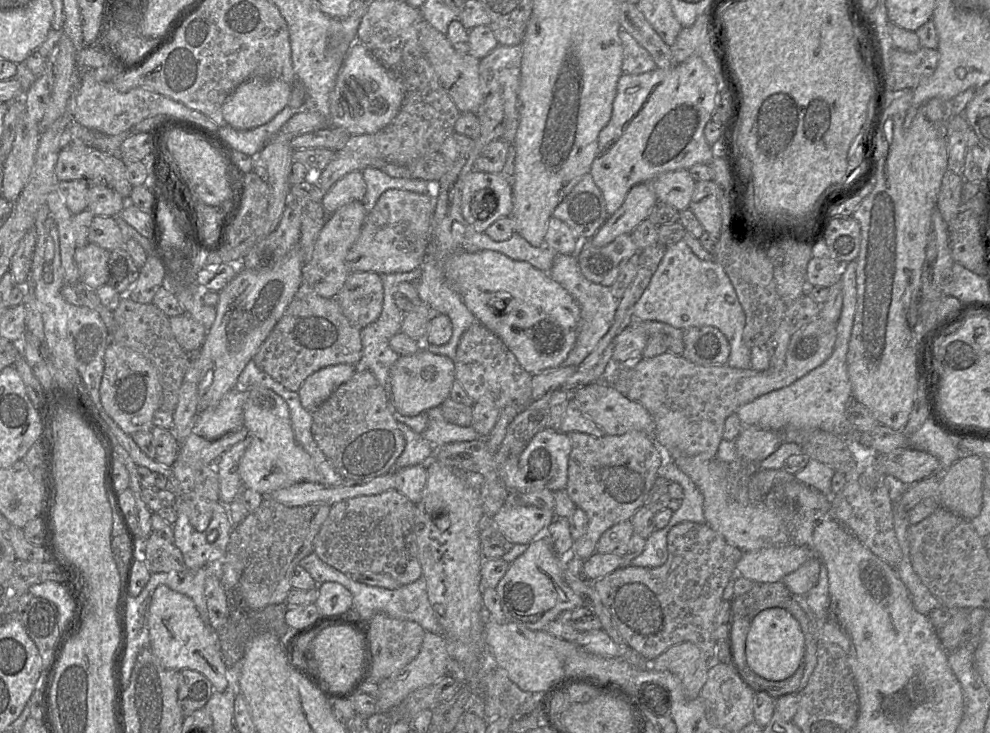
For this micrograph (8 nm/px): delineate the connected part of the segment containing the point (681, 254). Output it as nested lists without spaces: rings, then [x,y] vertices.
[[[683,239],[666,247],[648,286],[634,305],[632,316],[636,321],[659,321],[681,330],[695,326],[716,327],[730,346],[727,365],[750,368],[750,349],[742,337],[746,317],[729,277],[715,259],[700,259]]]

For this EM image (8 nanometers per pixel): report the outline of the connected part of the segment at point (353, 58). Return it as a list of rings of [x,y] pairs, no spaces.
[[[357,40],[349,48],[330,93],[330,123],[351,135],[376,133],[398,114],[405,93],[402,80]]]

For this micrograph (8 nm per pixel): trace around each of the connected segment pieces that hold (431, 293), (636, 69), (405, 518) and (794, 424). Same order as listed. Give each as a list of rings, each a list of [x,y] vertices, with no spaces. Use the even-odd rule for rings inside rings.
[[[430,243],[427,258],[420,267],[421,270],[420,279],[414,284],[415,289],[419,294],[423,303],[426,303],[437,314],[447,315],[450,318],[452,324],[452,336],[446,344],[438,346],[428,343],[428,345],[426,345],[426,349],[432,352],[433,354],[447,356],[452,360],[454,360],[456,356],[458,343],[460,341],[462,334],[472,324],[477,322],[476,317],[463,303],[460,295],[449,285],[444,274],[445,260],[447,259],[448,256],[450,256],[457,250],[463,250],[463,249],[449,248],[446,250],[441,250],[441,252],[437,252],[436,250],[432,250],[432,245]]]
[[[621,29],[619,37],[623,46],[623,73],[637,75],[657,68],[649,52],[627,31]]]
[[[397,490],[358,496],[331,506],[314,540],[318,557],[342,573],[386,573],[401,584],[411,584],[422,575],[415,535],[416,504]]]
[[[856,260],[843,265],[841,277],[843,306],[836,324],[837,337],[830,357],[792,384],[761,395],[741,406],[737,410],[741,430],[746,426],[758,426],[774,431],[782,431],[785,428],[822,430],[842,438],[849,438],[852,435],[853,426],[847,417],[848,403],[853,397],[847,371],[847,352],[857,304],[856,268]]]

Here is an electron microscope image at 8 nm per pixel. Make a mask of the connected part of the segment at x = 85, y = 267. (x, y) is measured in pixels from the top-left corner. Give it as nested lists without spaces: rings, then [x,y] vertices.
[[[94,243],[76,248],[74,261],[84,285],[97,290],[107,284],[109,255],[108,250]]]

